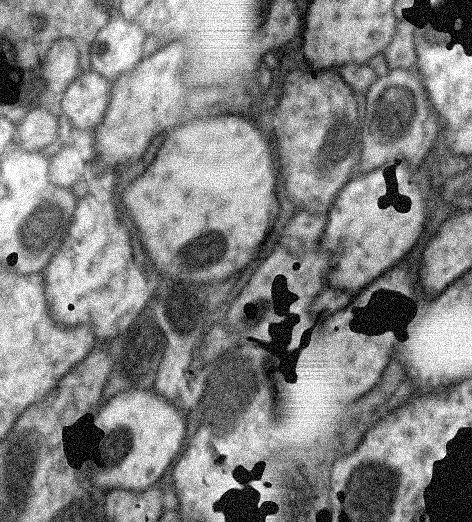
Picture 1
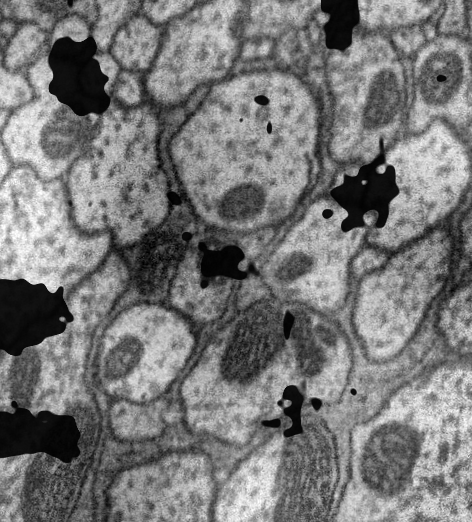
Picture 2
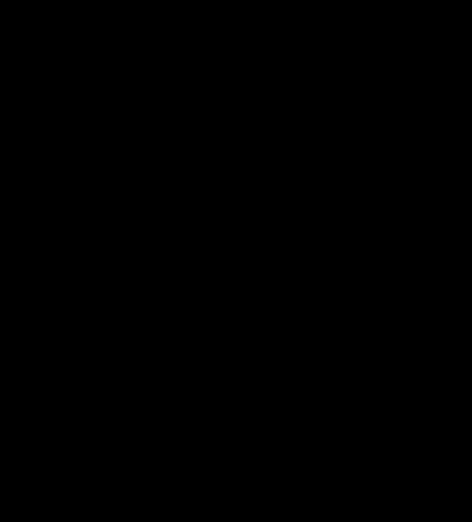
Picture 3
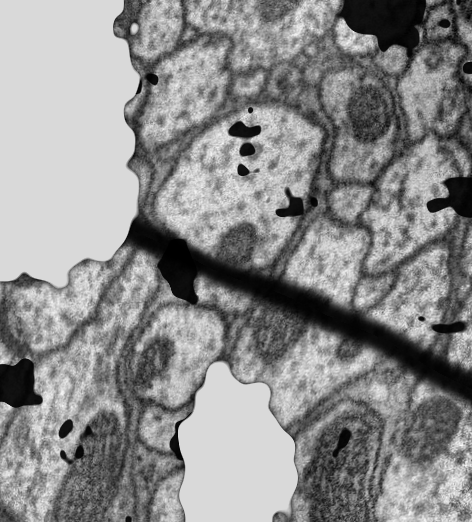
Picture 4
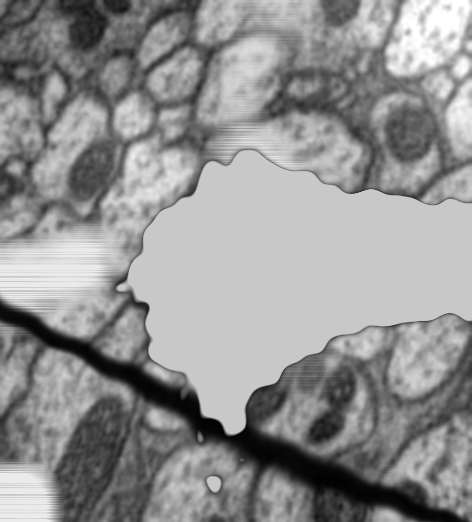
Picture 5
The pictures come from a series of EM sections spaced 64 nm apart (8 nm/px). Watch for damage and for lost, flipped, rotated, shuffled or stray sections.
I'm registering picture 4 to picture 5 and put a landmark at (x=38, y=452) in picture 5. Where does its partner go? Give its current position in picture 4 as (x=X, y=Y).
(x=42, y=467)

